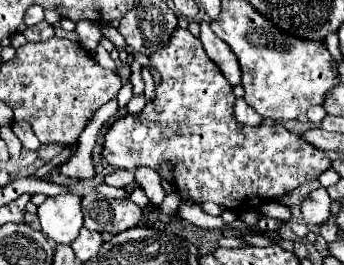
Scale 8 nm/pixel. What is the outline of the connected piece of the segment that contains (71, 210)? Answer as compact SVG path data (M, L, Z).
M72 193L48 197L38 207L38 219L42 233L56 243L70 245L82 227L82 207L80 197Z

